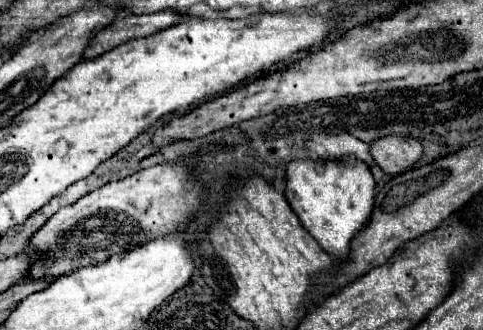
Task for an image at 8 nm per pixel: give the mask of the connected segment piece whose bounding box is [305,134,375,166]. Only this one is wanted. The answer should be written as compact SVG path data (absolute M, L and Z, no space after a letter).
M323 134L323 136L311 136L311 140L305 142L305 146L311 150L313 156L319 158L341 158L345 154L353 154L359 160L367 162L369 166L375 166L369 146L365 142L359 142L351 134Z

